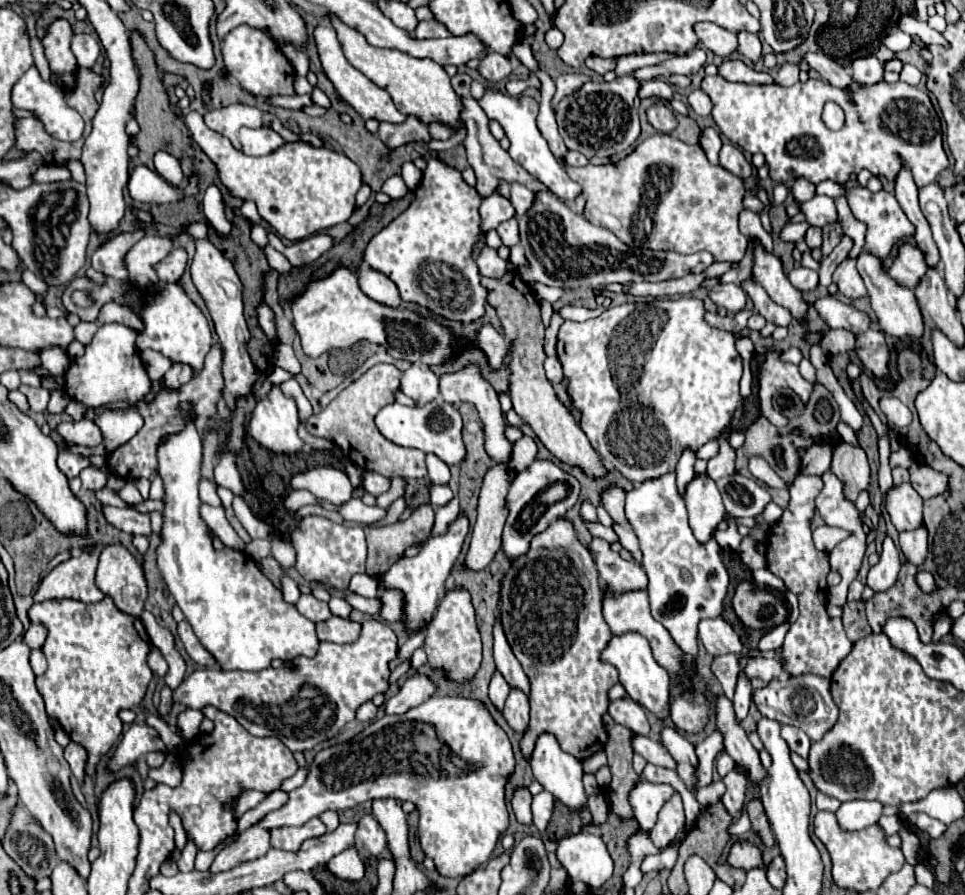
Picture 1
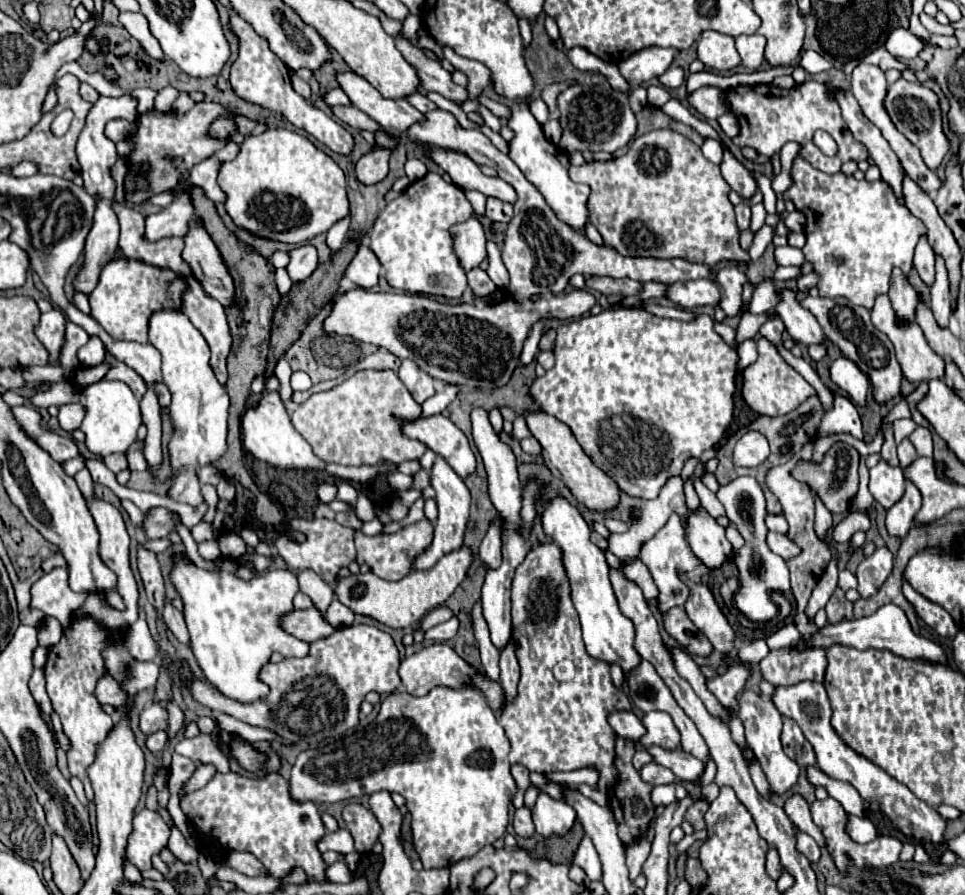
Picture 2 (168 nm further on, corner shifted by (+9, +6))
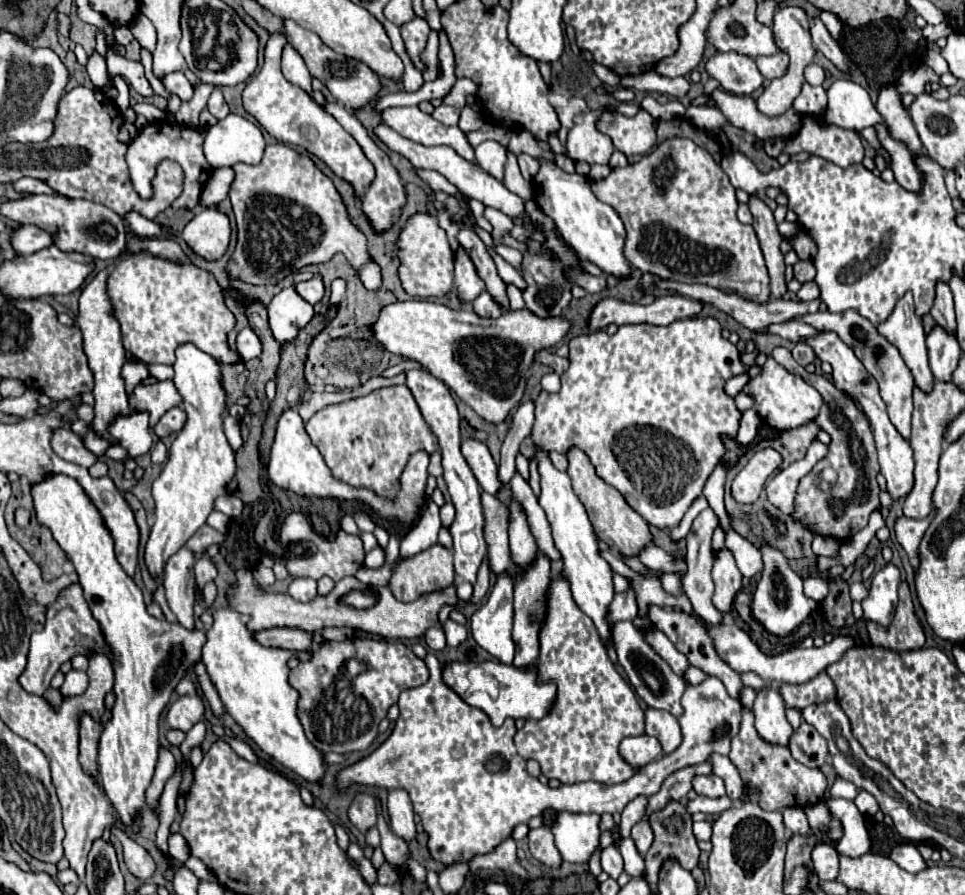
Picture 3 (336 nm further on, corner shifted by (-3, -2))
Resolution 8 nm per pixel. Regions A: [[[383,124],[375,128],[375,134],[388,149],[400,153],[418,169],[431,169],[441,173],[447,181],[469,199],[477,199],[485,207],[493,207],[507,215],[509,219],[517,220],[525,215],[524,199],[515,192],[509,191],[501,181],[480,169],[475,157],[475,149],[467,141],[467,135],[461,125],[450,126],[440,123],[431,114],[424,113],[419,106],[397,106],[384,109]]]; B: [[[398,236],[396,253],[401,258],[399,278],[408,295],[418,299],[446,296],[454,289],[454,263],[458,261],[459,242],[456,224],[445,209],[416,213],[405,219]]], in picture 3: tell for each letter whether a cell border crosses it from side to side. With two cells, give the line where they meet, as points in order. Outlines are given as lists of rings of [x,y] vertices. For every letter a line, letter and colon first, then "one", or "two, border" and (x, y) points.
A: two, border (383, 124), (390, 126), (406, 138), (421, 144), (450, 146), (460, 156), (478, 166)
B: two, border (438, 212), (436, 222), (445, 233), (454, 262)

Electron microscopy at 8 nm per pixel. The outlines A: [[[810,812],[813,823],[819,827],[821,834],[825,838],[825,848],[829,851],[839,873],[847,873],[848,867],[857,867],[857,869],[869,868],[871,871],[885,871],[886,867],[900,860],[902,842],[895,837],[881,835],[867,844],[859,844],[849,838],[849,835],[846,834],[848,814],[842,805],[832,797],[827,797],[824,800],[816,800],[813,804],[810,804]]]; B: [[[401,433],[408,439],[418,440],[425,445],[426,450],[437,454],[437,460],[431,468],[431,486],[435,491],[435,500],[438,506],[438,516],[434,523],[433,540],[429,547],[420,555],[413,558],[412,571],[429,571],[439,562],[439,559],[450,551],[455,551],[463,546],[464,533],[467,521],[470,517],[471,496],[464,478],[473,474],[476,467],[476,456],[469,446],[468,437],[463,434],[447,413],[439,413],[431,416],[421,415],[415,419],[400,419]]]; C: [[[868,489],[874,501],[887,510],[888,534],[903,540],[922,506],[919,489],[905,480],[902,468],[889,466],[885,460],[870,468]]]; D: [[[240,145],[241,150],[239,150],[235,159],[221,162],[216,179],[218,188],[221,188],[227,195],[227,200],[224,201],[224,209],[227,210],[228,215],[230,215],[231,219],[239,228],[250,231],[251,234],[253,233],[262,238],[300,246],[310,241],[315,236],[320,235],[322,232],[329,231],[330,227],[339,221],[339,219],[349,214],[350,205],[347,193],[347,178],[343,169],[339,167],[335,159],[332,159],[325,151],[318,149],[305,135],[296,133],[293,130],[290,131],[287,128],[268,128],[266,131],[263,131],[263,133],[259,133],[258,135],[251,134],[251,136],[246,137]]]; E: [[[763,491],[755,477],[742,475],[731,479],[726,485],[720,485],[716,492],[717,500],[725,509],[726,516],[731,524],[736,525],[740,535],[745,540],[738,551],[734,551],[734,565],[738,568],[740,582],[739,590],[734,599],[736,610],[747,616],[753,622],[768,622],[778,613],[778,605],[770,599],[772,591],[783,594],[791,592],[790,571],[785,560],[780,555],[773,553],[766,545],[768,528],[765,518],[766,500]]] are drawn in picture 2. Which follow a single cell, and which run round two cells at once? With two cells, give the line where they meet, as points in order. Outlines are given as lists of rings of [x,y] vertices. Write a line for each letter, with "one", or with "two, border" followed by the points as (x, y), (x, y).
A: one
B: two, border (438, 456), (451, 467), (463, 478)
C: two, border (906, 480), (904, 493), (887, 510)
D: one
E: one

